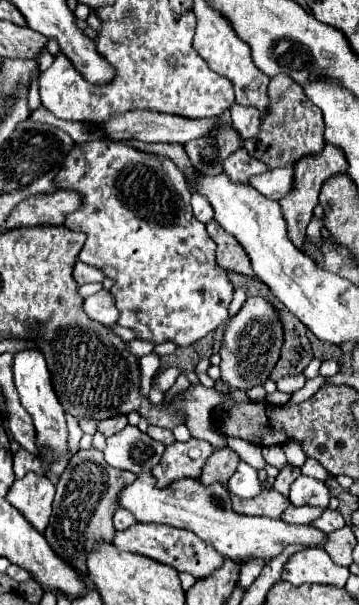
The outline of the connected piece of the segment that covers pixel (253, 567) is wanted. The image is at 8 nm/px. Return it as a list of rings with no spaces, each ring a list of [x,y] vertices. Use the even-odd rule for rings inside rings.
[[[245,562],[241,566],[241,580],[239,580],[239,584],[243,588],[249,588],[253,584],[253,580],[261,574],[263,566],[265,566],[265,562]]]

